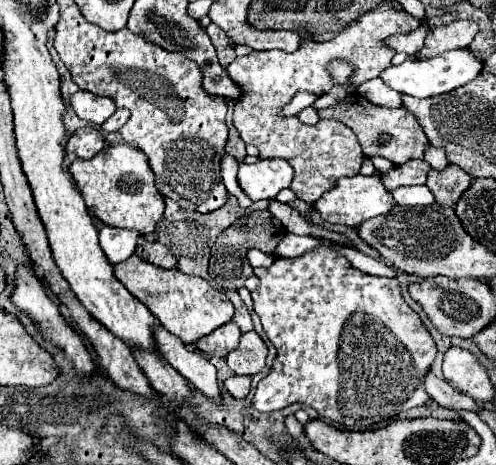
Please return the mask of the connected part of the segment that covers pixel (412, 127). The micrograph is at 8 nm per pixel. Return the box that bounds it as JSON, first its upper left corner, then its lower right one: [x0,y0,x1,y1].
[320,93,428,165]

